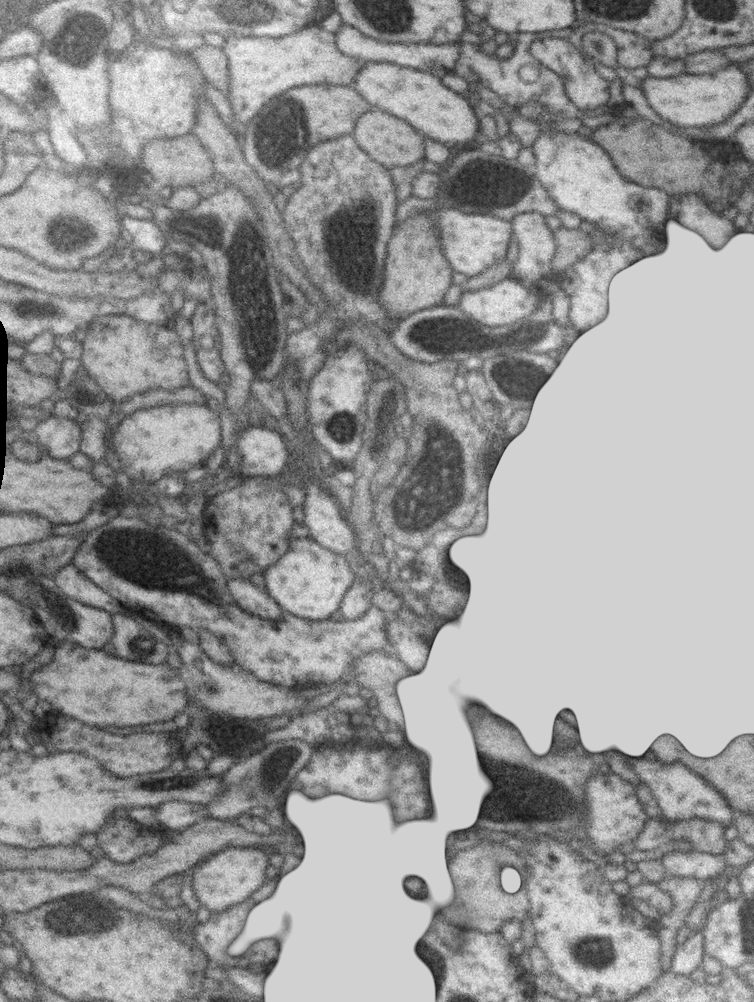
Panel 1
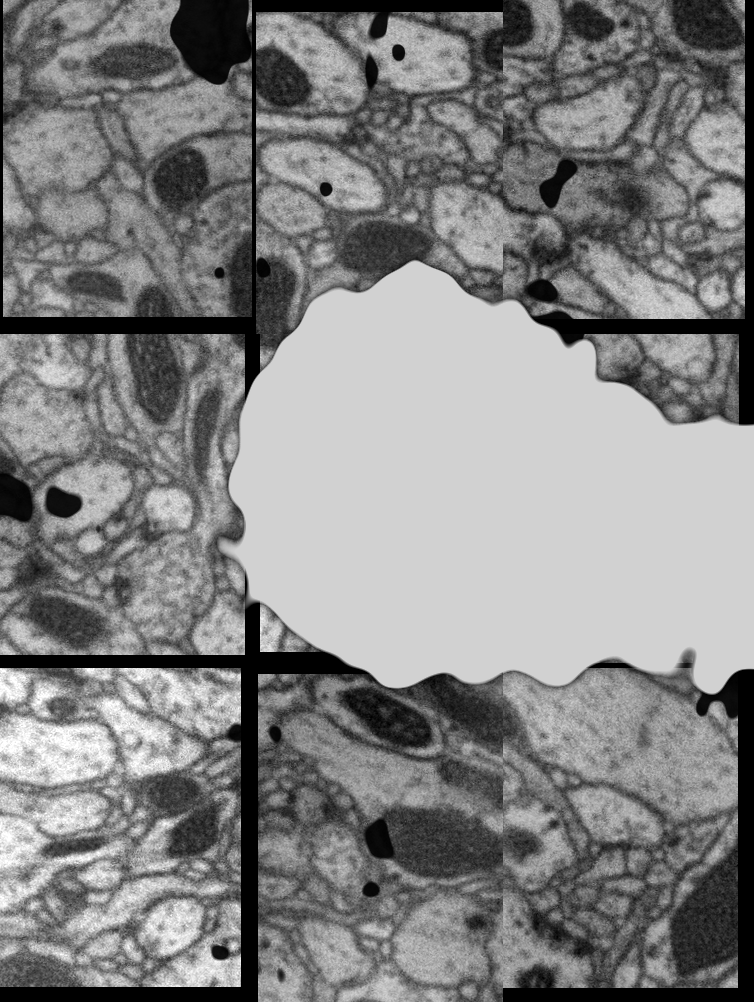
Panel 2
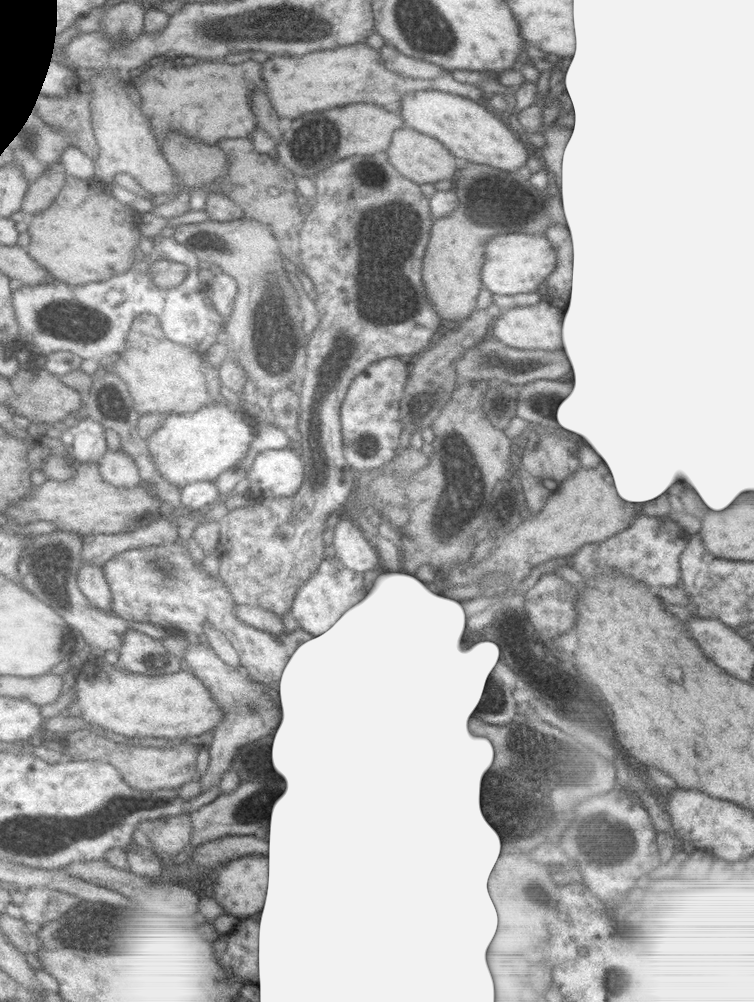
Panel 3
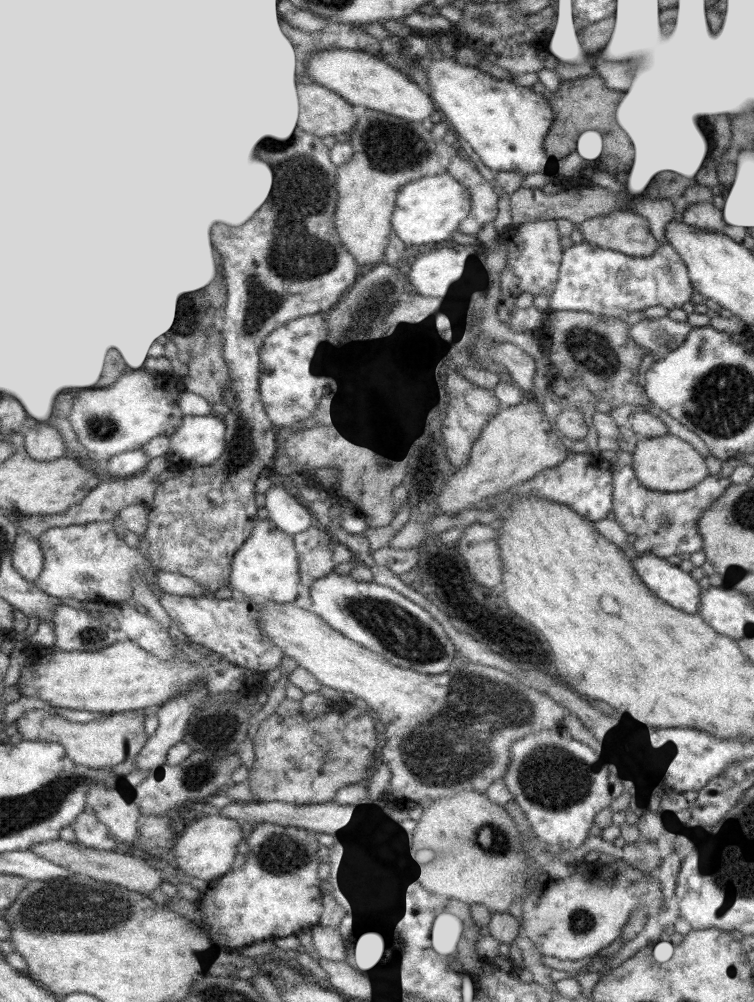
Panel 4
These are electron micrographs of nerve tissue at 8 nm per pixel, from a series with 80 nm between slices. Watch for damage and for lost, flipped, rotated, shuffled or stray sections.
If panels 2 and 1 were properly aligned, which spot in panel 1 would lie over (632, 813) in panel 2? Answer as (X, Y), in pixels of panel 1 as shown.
(706, 792)

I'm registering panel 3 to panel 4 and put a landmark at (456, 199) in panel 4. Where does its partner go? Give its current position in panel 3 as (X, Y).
(549, 254)

